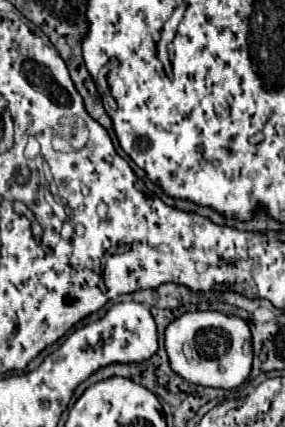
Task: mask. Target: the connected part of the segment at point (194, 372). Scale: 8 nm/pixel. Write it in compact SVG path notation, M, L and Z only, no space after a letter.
M195 311L185 313L171 321L165 329L165 351L171 369L183 379L219 389L239 387L251 371L251 355L245 353L245 345L251 343L249 327L239 317L229 317L217 311Z

